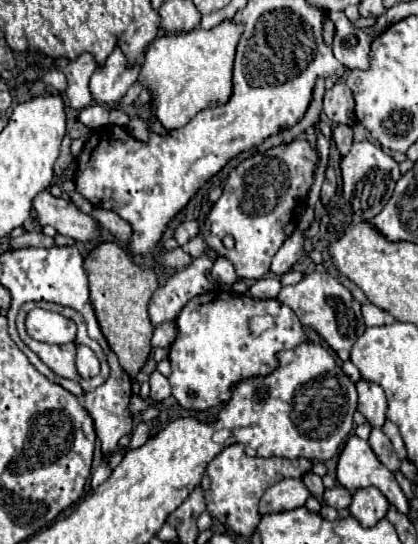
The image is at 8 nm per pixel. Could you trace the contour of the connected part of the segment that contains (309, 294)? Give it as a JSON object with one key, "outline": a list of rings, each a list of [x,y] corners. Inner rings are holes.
{"outline":[[[320,271],[308,273],[300,283],[282,287],[278,293],[278,301],[288,305],[298,315],[302,325],[308,325],[316,333],[320,333],[320,337],[336,351],[336,355],[342,361],[350,359],[350,349],[364,331],[362,311],[360,311],[362,305],[350,295],[350,291],[336,277]]]}

